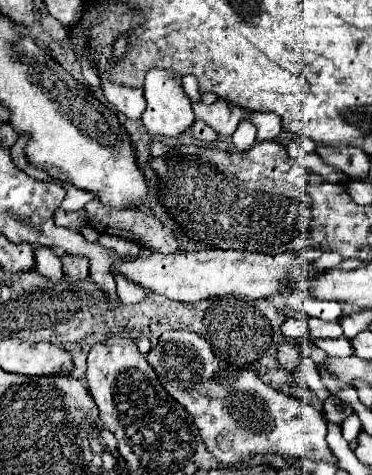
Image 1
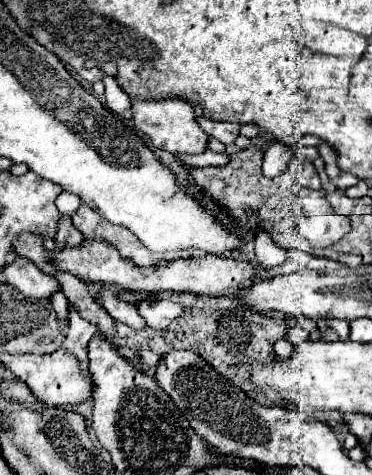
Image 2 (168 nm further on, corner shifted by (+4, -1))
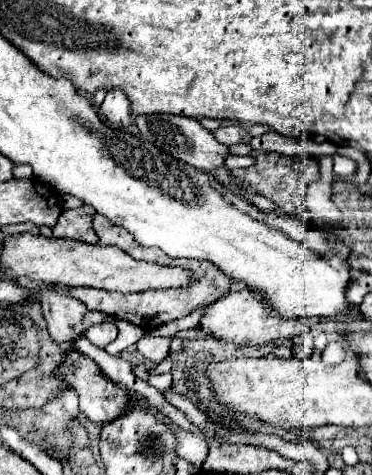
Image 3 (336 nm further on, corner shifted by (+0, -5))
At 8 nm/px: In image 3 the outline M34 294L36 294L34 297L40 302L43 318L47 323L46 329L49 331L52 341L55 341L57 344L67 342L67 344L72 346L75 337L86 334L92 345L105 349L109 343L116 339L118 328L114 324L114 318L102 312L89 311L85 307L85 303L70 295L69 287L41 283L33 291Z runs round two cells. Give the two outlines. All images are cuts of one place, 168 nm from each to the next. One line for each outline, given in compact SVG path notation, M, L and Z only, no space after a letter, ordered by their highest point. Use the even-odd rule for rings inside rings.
M41 283L34 294L40 302L46 329L57 344L67 342L72 346L75 337L85 334L92 325L114 321L108 314L89 311L85 303L70 295L69 287Z
M106 321L105 323L92 325L92 327L85 331L85 334L92 345L105 349L109 343L116 339L118 328L116 328L114 321Z

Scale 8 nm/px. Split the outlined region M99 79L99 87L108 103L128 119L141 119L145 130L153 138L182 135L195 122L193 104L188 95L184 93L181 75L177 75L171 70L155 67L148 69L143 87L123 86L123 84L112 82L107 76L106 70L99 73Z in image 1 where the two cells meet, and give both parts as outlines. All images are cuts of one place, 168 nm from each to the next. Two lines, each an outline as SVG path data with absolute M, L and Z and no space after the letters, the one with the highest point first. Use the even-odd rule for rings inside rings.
M152 67L146 72L143 91L146 108L142 113L141 122L153 138L175 137L182 135L192 127L195 122L193 104L188 95L184 93L181 75L171 70Z
M106 70L99 73L99 79L101 92L118 113L124 114L128 119L141 119L146 108L143 87L112 82Z

